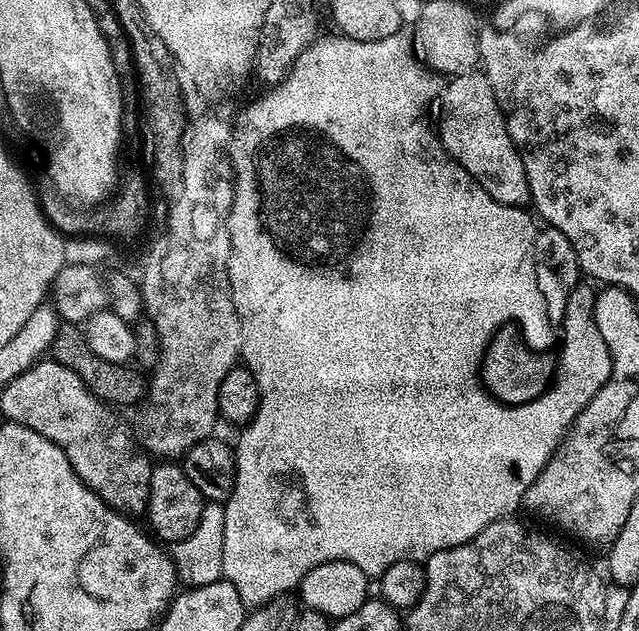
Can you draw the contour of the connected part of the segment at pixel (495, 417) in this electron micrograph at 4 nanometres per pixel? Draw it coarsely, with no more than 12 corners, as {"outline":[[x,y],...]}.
{"outline":[[411,29],[317,37],[227,153],[260,389],[223,577],[515,515],[612,371],[474,367],[538,228]]}

